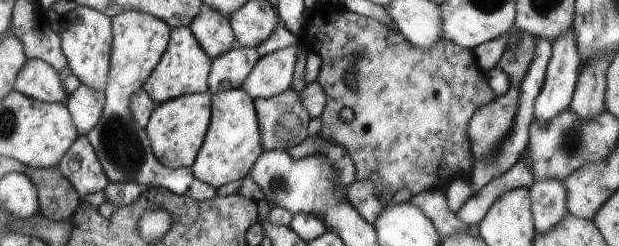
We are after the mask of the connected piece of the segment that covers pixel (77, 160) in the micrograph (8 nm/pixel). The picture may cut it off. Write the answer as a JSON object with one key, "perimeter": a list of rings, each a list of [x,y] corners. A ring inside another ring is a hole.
{"perimeter":[[[86,135],[77,136],[57,165],[80,196],[101,192],[109,178]]]}

